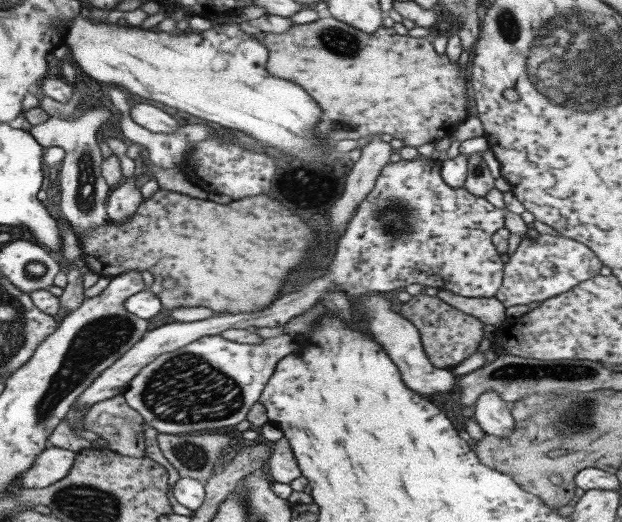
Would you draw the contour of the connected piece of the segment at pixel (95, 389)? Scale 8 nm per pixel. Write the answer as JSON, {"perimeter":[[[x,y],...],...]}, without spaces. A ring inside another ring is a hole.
{"perimeter":[[[417,158],[413,160],[400,159],[397,162],[388,162],[376,176],[373,188],[369,194],[361,200],[357,208],[345,224],[345,230],[335,244],[335,254],[329,264],[329,268],[313,280],[311,284],[305,284],[295,294],[287,294],[277,298],[269,308],[253,313],[238,313],[231,315],[216,314],[204,320],[186,322],[175,321],[173,324],[163,324],[157,328],[145,331],[141,340],[133,344],[121,358],[115,360],[111,366],[102,370],[97,378],[85,390],[81,391],[69,412],[69,416],[85,411],[93,403],[121,395],[126,389],[128,382],[153,359],[165,352],[171,352],[175,348],[181,348],[193,340],[202,336],[218,335],[229,328],[256,327],[278,327],[286,324],[290,319],[305,311],[309,311],[315,302],[329,290],[335,290],[343,296],[357,296],[358,294],[383,293],[398,288],[405,289],[410,284],[420,284],[426,287],[434,287],[441,293],[447,292],[466,298],[490,298],[494,297],[501,285],[503,275],[503,262],[501,255],[495,250],[491,242],[492,234],[503,227],[506,209],[492,206],[485,197],[475,196],[467,192],[463,187],[451,188],[441,178],[439,169],[441,161],[431,158]]]}

